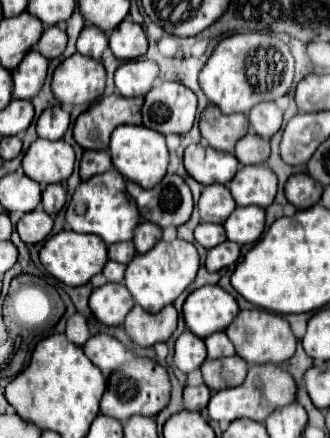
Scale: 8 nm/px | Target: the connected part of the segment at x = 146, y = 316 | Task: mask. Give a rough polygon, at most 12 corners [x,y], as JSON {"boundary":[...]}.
{"boundary":[[133,306],[125,318],[139,346],[167,342],[177,328],[177,310],[157,314]]}

